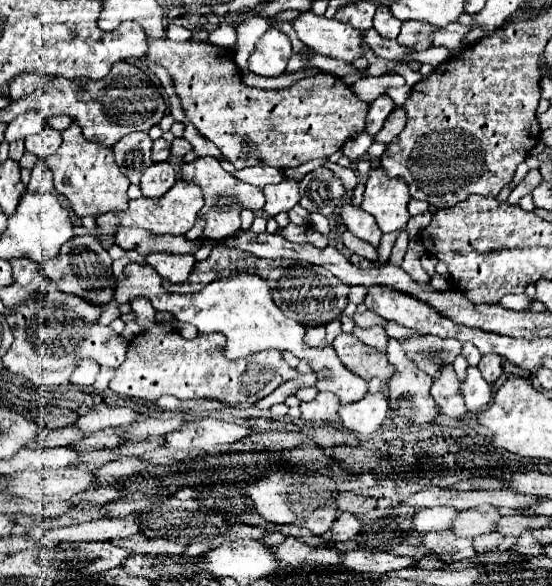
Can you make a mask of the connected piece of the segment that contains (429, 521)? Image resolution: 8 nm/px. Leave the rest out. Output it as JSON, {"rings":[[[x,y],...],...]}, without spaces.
{"rings":[[[428,507],[414,513],[414,531],[418,533],[430,533],[430,531],[444,531],[450,529],[452,519],[458,515],[452,507]]]}

